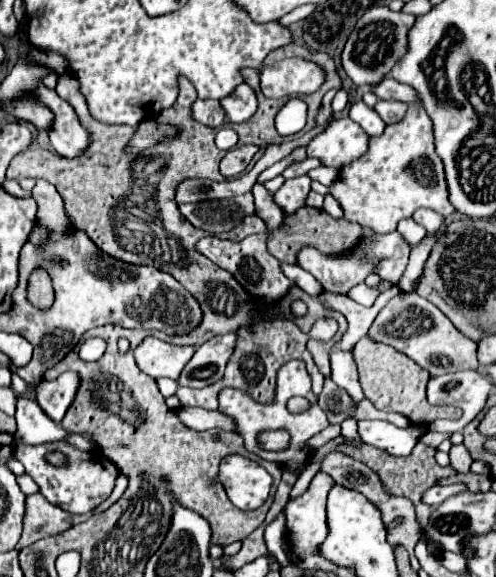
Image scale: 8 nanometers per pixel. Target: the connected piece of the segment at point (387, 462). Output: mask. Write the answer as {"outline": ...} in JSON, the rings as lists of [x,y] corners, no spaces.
{"outline":[[[339,435],[328,442],[325,447],[319,447],[317,451],[313,451],[313,457],[311,457],[311,459],[313,459],[313,461],[323,459],[323,457],[325,457],[327,453],[331,453],[331,451],[343,451],[343,453],[351,455],[353,459],[363,461],[365,465],[369,465],[369,467],[381,477],[383,485],[385,485],[389,491],[393,491],[395,495],[405,495],[407,499],[411,499],[411,501],[415,503],[417,517],[419,517],[419,521],[421,521],[423,527],[427,525],[427,519],[429,519],[429,515],[431,515],[431,507],[427,507],[427,505],[421,503],[421,495],[423,495],[429,487],[433,487],[437,479],[455,473],[451,467],[441,467],[441,465],[435,461],[435,449],[433,449],[433,447],[427,447],[427,445],[423,445],[423,443],[417,443],[411,455],[407,455],[407,457],[395,457],[395,455],[387,455],[385,451],[371,449],[369,445],[347,447],[347,445],[345,445],[345,439],[343,439],[342,435]]]}

